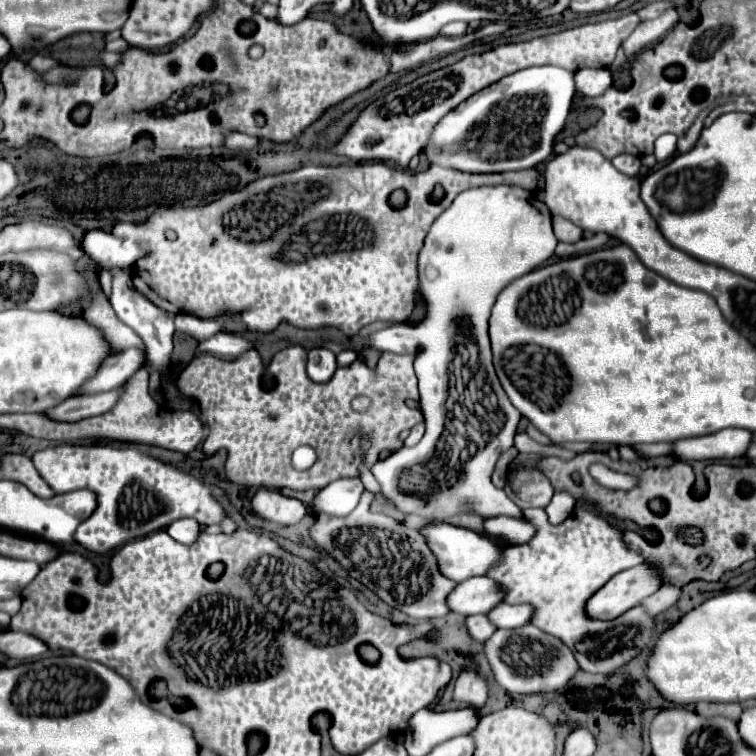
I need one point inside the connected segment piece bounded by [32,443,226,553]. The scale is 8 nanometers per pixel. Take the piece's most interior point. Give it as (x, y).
(137, 494)

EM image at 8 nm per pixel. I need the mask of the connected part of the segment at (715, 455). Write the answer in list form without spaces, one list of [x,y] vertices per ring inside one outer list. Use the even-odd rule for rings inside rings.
[[[724,429],[704,437],[676,441],[676,457],[680,459],[734,459],[744,457],[752,443],[752,433],[746,429]]]

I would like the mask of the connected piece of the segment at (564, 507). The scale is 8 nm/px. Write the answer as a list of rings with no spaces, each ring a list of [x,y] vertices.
[[[558,491],[558,493],[554,493],[550,505],[546,507],[548,521],[550,521],[552,525],[560,525],[560,523],[572,513],[574,507],[576,507],[576,499],[572,497],[572,493],[568,493],[568,491]]]

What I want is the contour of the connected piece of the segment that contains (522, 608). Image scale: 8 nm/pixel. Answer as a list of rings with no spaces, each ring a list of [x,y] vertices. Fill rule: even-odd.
[[[500,603],[496,609],[488,613],[488,617],[496,627],[516,629],[520,625],[528,625],[532,619],[532,613],[534,613],[534,607],[528,603],[518,603],[518,605]]]

